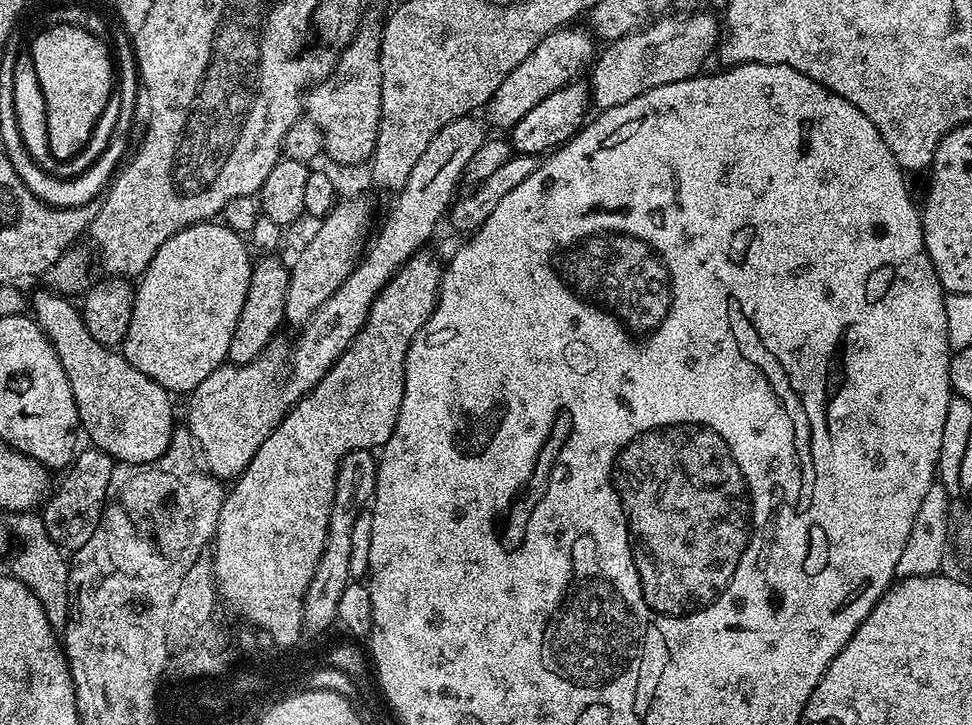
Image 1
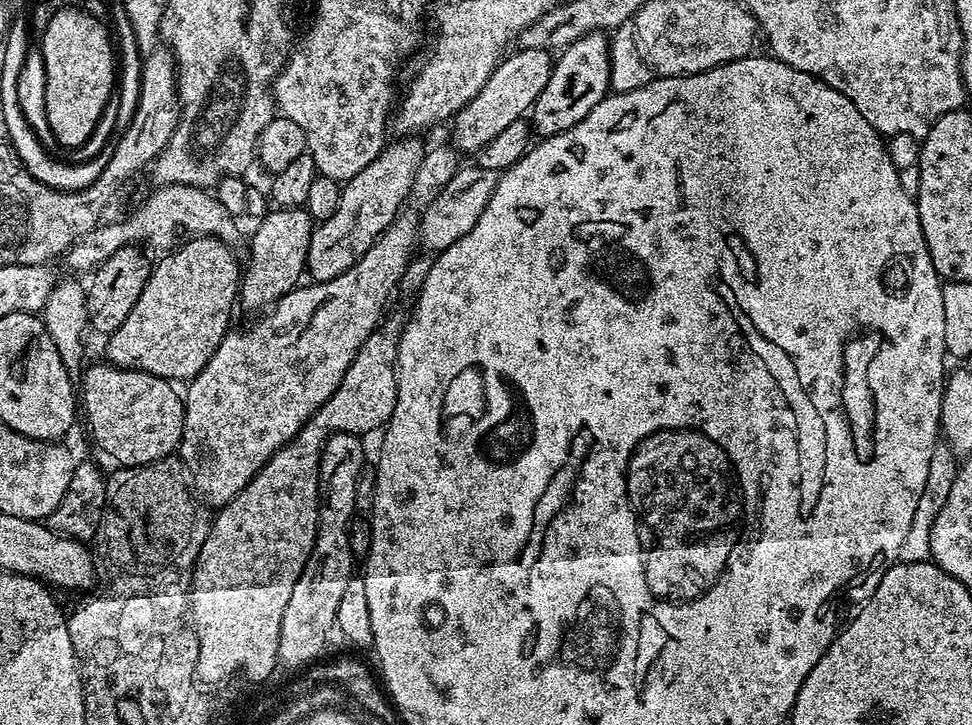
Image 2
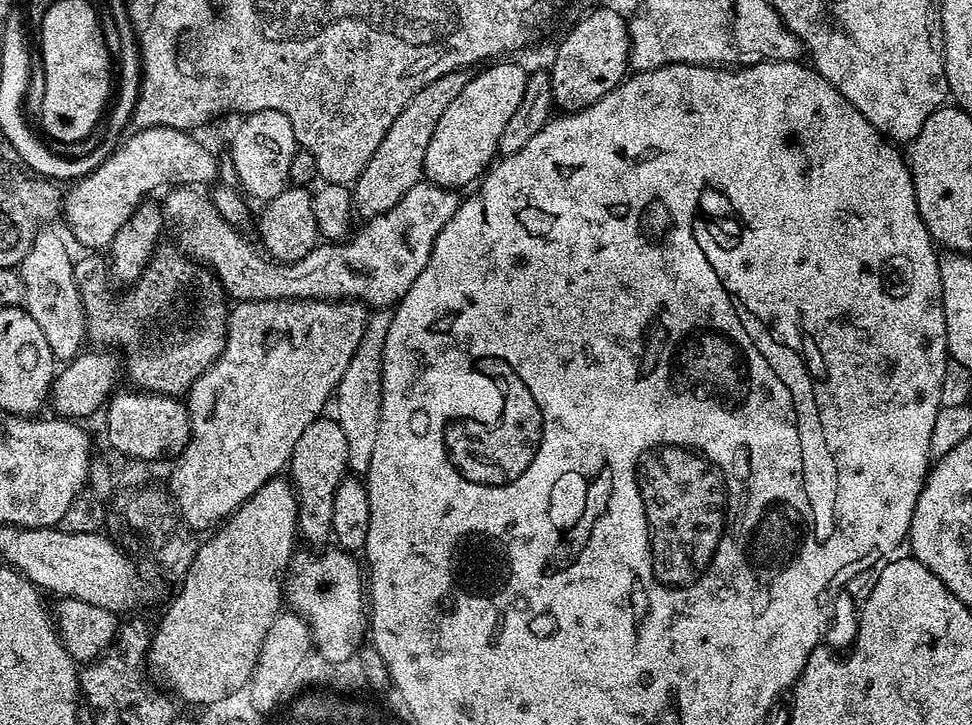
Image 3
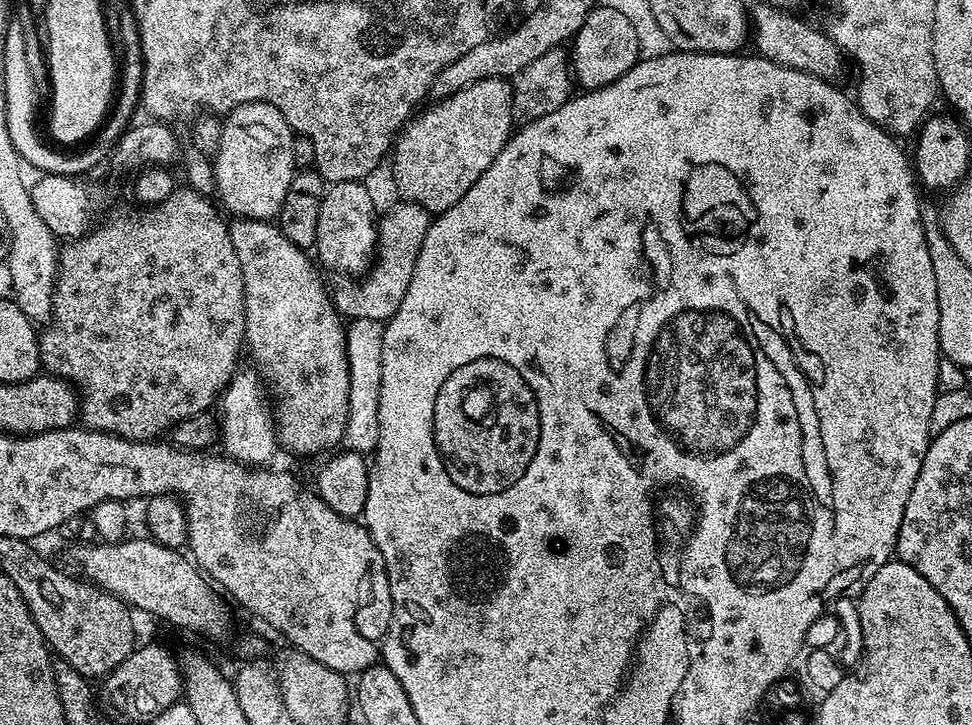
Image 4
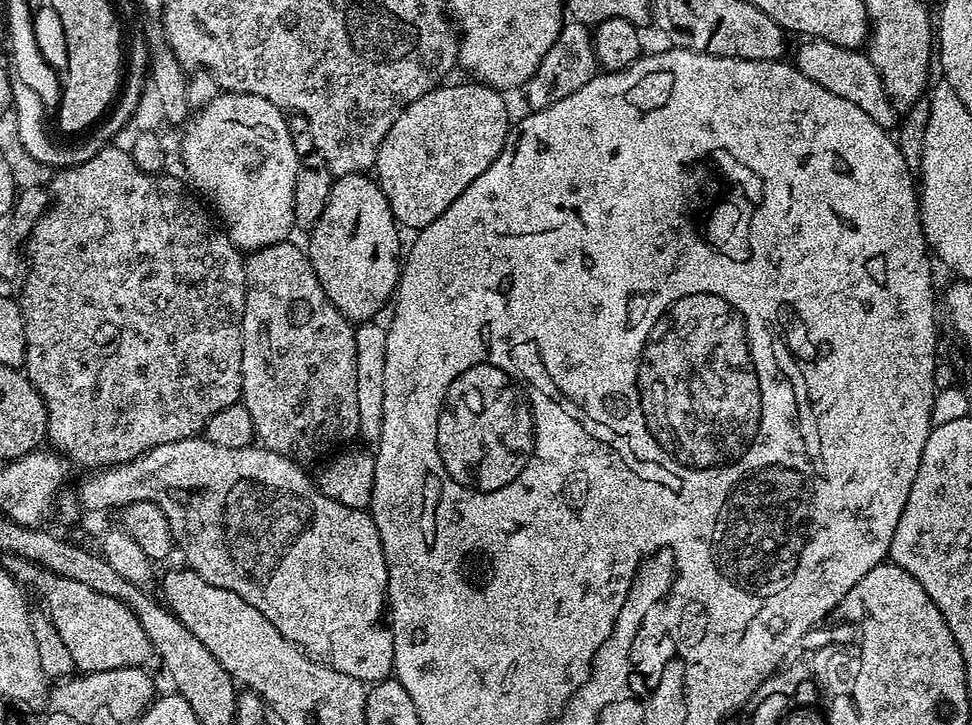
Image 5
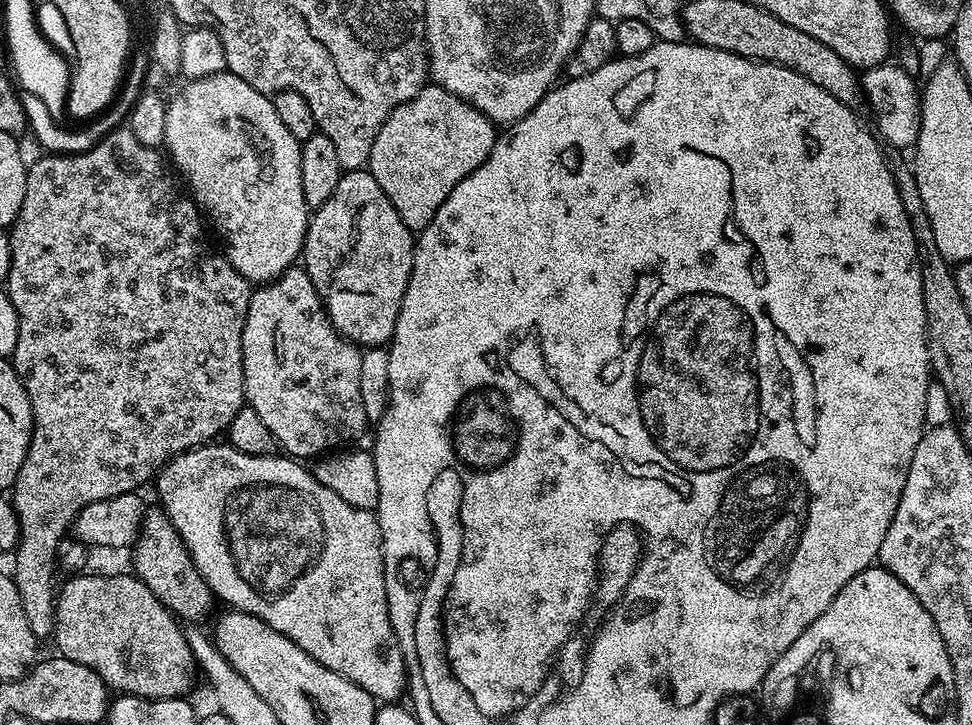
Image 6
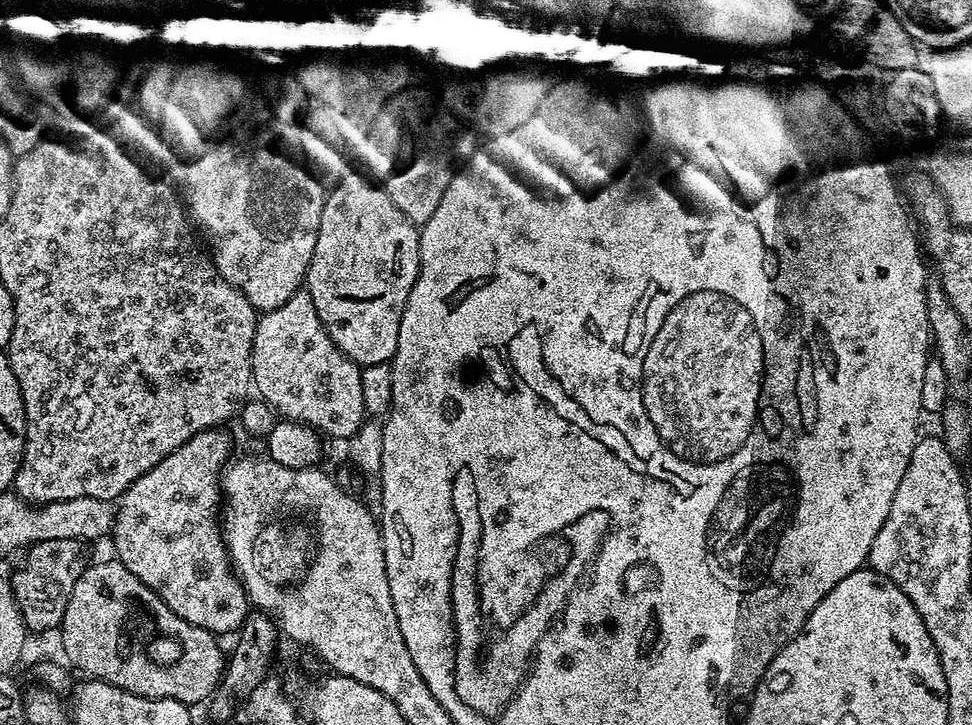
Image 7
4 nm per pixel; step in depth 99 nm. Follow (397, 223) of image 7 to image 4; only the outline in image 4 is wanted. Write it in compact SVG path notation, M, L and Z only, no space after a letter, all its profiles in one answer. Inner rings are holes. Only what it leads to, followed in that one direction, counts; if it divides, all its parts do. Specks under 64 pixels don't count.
M361 181L342 182L331 185L321 197L314 250L320 254L319 263L336 272L360 274L373 263L378 210L376 212L374 200L365 186Z

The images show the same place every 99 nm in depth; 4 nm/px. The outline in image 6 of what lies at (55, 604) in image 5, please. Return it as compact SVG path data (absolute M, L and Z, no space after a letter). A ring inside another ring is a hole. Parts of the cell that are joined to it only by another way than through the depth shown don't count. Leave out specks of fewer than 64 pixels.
M76 574L59 589L56 598L54 641L59 655L82 662L101 676L109 689L120 694L143 696L145 700L175 700L187 697L198 665L184 637L183 627L158 597L135 575L84 576Z

